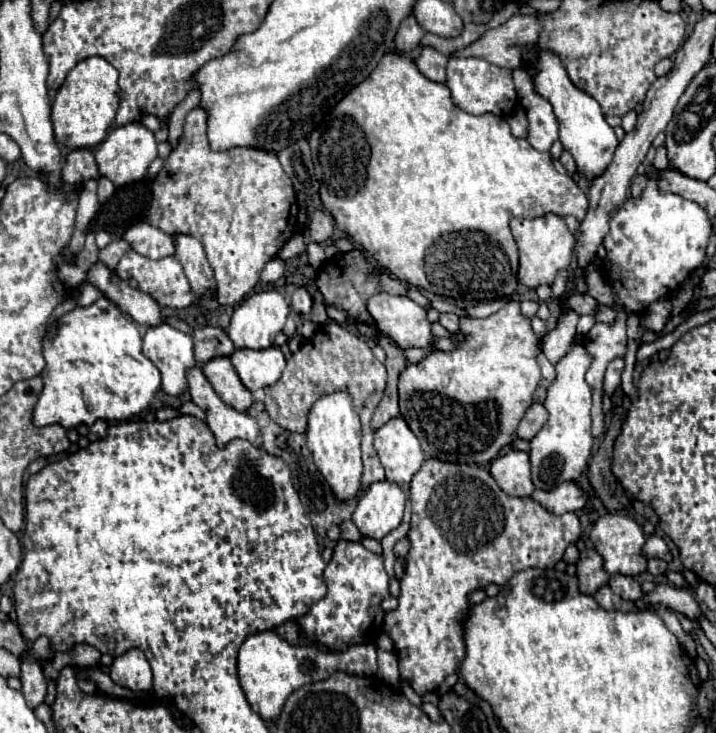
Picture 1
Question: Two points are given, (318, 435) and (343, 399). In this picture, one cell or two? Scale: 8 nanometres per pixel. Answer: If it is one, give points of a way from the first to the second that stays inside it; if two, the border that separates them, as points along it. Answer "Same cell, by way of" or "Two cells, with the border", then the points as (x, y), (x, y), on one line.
Same cell, by way of (320, 435)

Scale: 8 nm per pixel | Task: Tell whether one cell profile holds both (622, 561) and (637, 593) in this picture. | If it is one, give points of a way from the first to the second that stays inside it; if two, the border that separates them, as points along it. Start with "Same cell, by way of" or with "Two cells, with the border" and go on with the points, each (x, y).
Two cells, with the border (611, 575), (623, 574), (624, 576), (633, 576), (640, 578)

